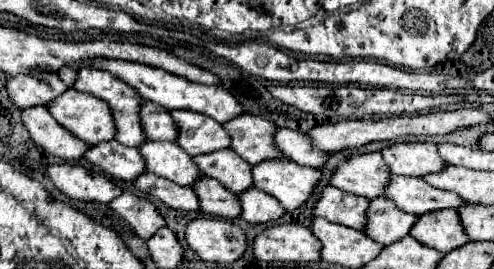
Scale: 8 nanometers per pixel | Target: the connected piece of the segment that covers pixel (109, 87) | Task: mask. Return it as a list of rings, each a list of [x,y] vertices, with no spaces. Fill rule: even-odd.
[[[81,68],[77,72],[77,80],[73,82],[73,88],[91,96],[101,98],[103,102],[109,104],[113,120],[115,120],[115,140],[123,146],[139,146],[143,140],[147,140],[143,136],[143,130],[139,130],[139,104],[143,104],[143,100],[139,98],[139,94],[135,90],[131,90],[131,86],[123,84],[121,80],[117,80],[115,76],[111,76],[109,72],[97,70],[97,68]]]

